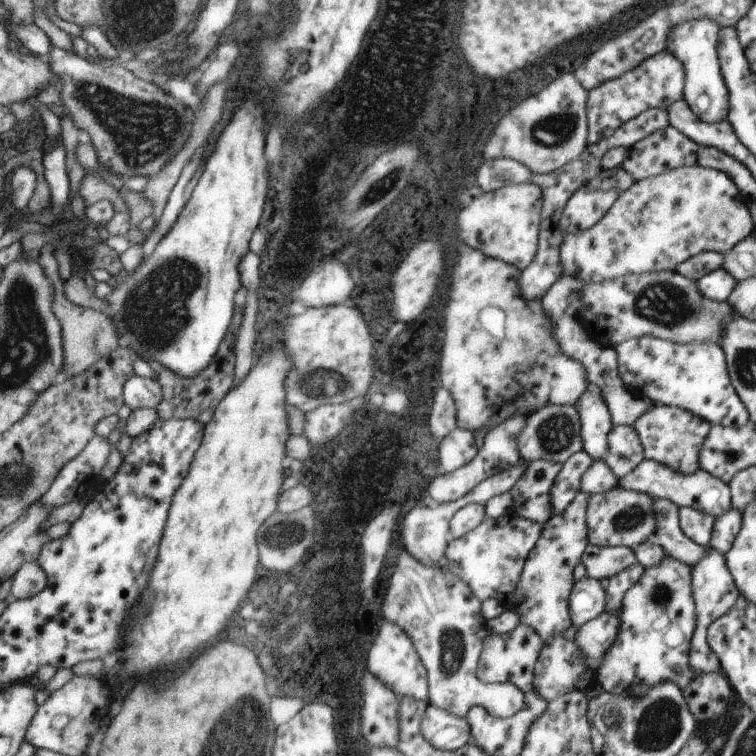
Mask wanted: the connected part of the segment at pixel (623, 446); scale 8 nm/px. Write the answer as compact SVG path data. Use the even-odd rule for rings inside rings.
M617 424L607 434L607 452L603 462L611 468L615 478L627 476L639 462L643 462L643 444L631 424Z

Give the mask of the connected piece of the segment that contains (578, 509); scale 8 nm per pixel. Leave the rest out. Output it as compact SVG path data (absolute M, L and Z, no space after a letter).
M579 492L561 514L551 516L543 524L539 540L525 558L525 566L515 590L515 602L509 604L509 608L517 610L517 614L521 616L519 624L533 628L535 634L539 634L543 646L545 640L563 634L573 624L569 614L569 598L575 586L573 570L581 562L583 550L589 544L589 528L587 528L589 498L591 498L589 494Z

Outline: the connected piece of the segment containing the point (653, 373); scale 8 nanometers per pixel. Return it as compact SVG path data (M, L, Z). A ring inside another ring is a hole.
M641 336L613 346L617 350L619 374L623 384L639 396L651 398L655 404L683 408L711 426L743 428L749 422L749 412L731 384L725 350L717 344L687 344L679 346L653 336Z

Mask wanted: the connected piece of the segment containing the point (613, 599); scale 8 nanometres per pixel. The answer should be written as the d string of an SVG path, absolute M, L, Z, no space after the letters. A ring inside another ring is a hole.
M635 564L629 570L623 570L621 574L609 578L609 584L607 584L607 590L605 590L605 612L607 614L611 614L611 616L619 614L625 592L631 586L637 584L637 580L641 578L643 572L645 572L645 568L639 566L639 564Z

